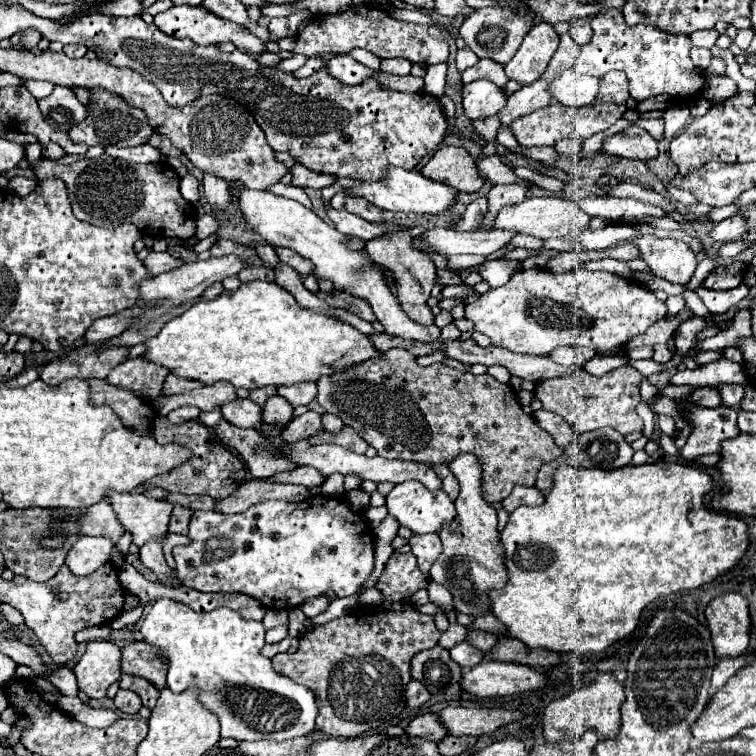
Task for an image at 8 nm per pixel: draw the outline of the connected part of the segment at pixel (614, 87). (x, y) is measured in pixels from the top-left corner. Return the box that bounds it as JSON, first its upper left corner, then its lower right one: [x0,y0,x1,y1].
[513,72,629,146]

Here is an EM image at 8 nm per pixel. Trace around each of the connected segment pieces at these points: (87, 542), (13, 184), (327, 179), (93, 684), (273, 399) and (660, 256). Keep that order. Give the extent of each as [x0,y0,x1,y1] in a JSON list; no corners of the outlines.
[[65,536,113,576],[9,176,35,196],[291,164,335,188],[73,640,121,698],[263,396,293,424],[633,226,697,284]]

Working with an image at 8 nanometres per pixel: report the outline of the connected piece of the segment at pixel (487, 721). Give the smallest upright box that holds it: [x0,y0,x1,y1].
[439,708,521,736]

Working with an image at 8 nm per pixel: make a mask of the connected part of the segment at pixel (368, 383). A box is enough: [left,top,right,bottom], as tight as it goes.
[317,348,563,502]

